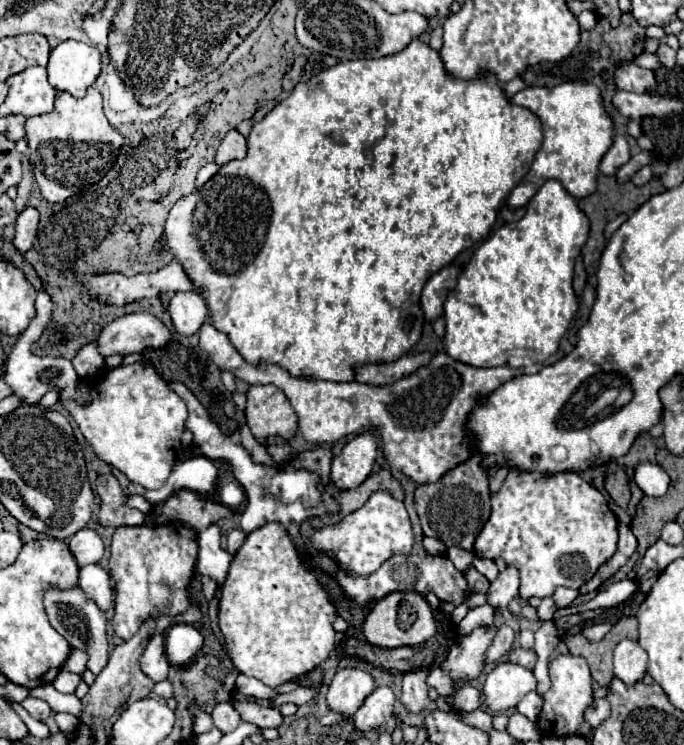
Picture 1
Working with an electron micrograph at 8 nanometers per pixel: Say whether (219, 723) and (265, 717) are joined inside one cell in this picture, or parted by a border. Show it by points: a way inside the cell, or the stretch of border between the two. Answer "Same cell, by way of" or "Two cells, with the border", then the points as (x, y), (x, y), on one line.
Two cells, with the border (232, 701), (235, 705), (236, 711), (238, 711), (238, 713), (240, 713), (240, 715), (242, 716), (243, 722)

